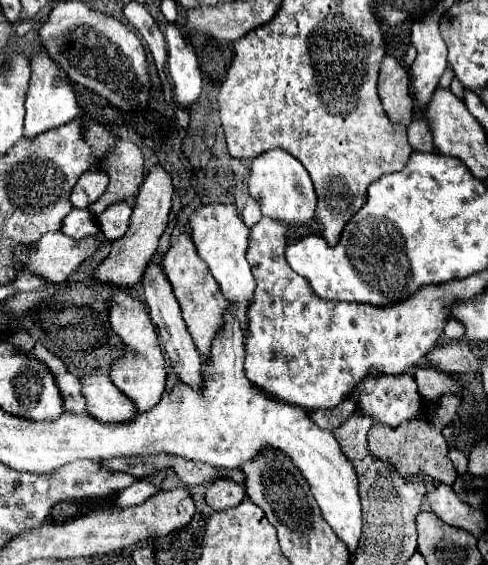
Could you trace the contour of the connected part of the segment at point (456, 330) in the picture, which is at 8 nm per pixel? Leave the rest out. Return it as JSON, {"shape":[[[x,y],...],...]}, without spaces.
{"shape":[[[449,318],[443,334],[445,334],[447,338],[451,338],[451,340],[461,340],[461,338],[463,338],[463,324],[459,324],[457,320]]]}

